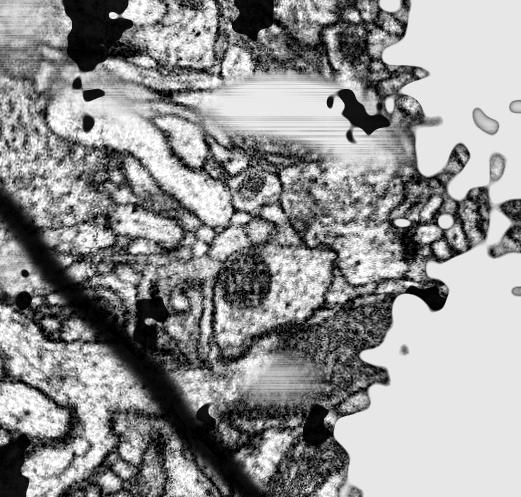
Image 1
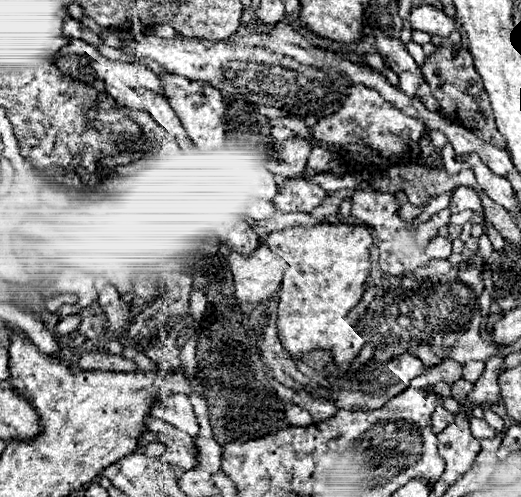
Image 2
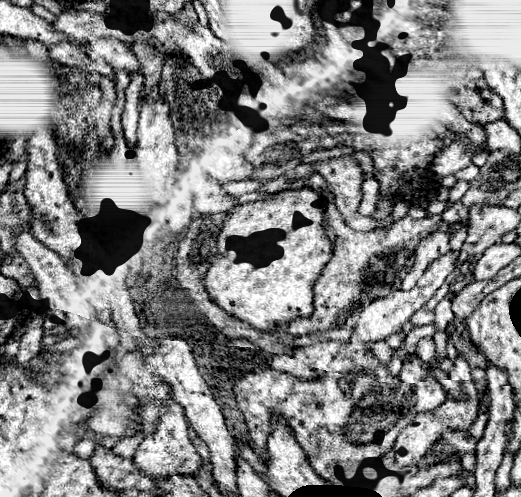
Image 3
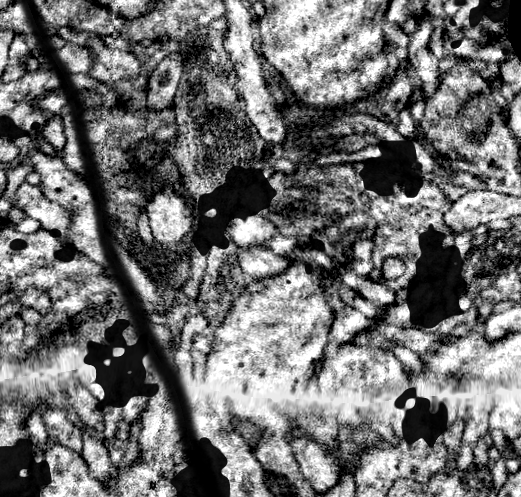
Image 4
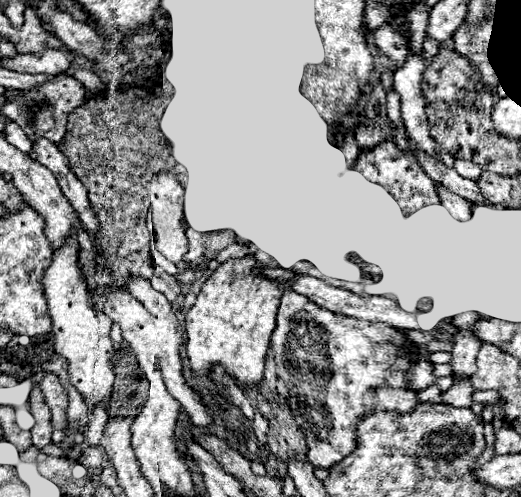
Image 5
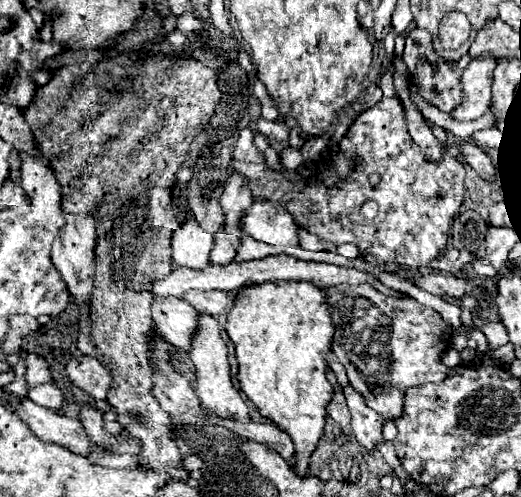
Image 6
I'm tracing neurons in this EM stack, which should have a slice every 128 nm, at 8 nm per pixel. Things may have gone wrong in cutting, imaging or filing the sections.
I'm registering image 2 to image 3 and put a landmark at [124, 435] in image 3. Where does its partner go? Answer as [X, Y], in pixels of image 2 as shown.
[125, 476]

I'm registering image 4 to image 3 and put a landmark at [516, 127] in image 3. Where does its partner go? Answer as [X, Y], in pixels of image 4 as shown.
[519, 199]

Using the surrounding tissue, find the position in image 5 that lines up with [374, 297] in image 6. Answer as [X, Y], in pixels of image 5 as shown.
[316, 305]

